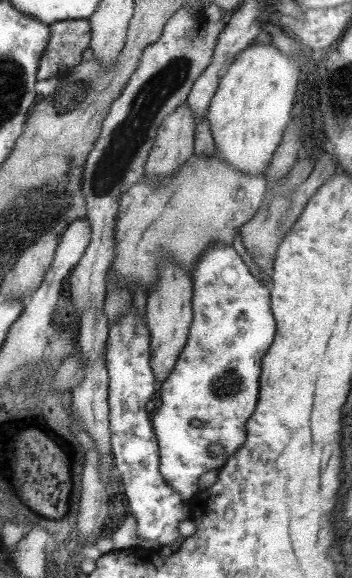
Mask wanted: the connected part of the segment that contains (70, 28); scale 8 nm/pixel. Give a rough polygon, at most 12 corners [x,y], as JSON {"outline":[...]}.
{"outline":[[90,21],[49,25],[36,79],[59,77],[82,61]]}

